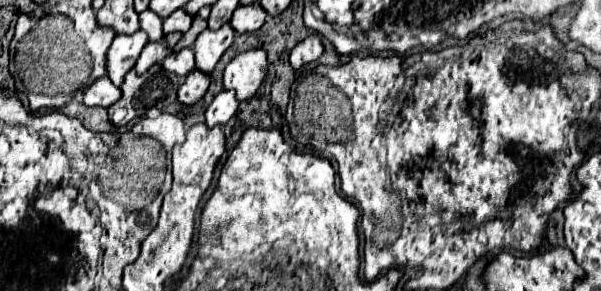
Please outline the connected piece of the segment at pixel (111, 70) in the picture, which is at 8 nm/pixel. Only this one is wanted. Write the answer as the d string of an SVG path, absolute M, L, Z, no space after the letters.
M140 30L132 36L116 36L106 52L106 76L112 80L114 86L122 86L122 78L128 70L134 68L138 54L146 44L146 34Z

